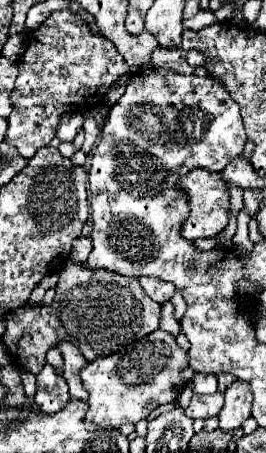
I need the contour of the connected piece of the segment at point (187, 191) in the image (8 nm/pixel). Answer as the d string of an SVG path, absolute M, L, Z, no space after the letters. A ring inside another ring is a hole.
M190 170L182 178L178 178L178 188L180 192L184 192L184 198L190 206L190 214L184 220L180 234L186 240L214 238L228 224L228 212L230 212L230 194L228 194L228 188L224 188L224 182L220 180L220 176L210 170Z

